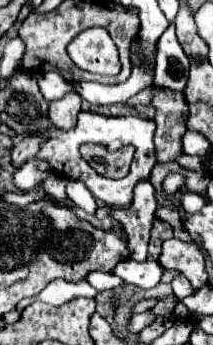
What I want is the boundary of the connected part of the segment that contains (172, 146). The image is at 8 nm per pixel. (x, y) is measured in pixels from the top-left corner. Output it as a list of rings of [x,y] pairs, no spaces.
[[[153,88],[155,98],[155,118],[153,122],[157,124],[155,130],[155,152],[157,152],[157,162],[169,162],[175,160],[175,156],[181,154],[181,136],[187,132],[185,128],[185,96],[181,92],[169,90],[169,88]]]

